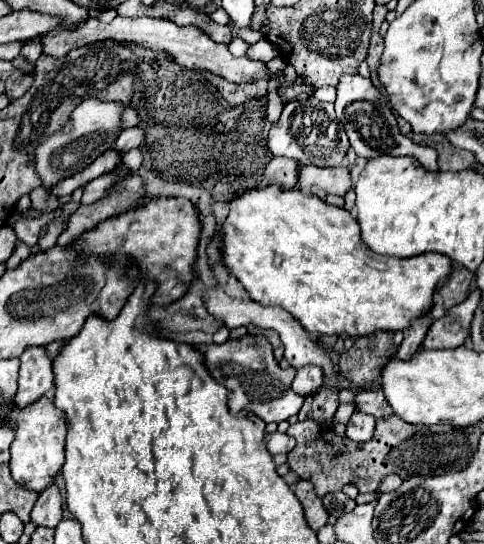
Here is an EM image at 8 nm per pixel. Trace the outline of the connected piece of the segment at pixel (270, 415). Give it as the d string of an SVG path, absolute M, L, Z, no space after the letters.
M245 335L241 339L229 339L221 345L195 345L195 349L201 349L201 353L205 355L205 363L213 379L229 389L229 409L233 413L247 409L259 415L265 423L279 423L299 413L303 397L293 393L291 389L295 369L279 367L273 357L273 349L265 337Z

